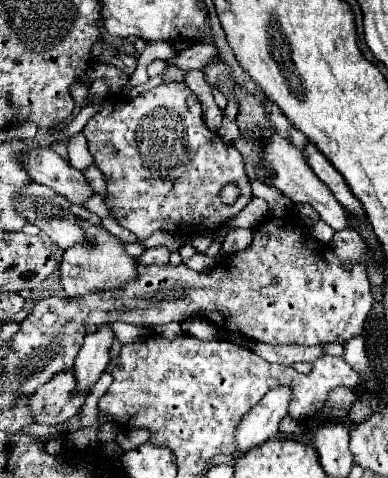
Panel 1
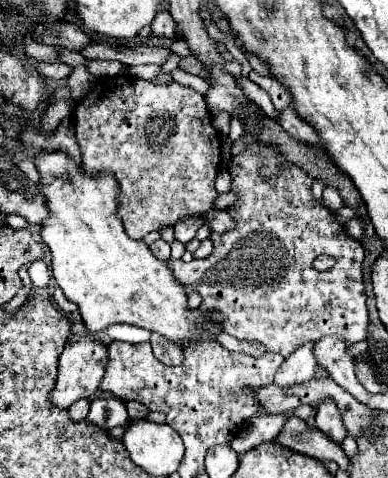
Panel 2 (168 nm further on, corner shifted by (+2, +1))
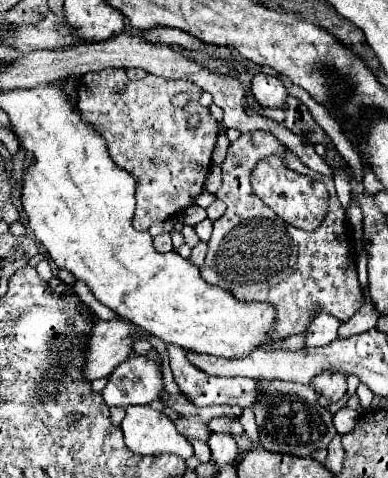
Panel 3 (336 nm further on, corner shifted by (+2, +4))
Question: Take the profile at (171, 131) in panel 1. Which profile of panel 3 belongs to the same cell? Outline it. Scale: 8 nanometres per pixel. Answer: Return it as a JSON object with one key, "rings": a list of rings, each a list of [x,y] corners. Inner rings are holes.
{"rings":[[[101,70],[85,74],[77,94],[77,106],[81,108],[83,118],[103,134],[113,162],[131,172],[137,180],[137,210],[133,216],[135,230],[149,230],[155,222],[163,222],[193,204],[195,196],[203,192],[211,152],[219,134],[209,108],[199,104],[203,90],[197,84],[189,80],[165,80],[153,74],[131,82],[125,70]],[[119,82],[127,84],[123,94],[113,90]],[[175,92],[189,92],[191,102],[185,108],[175,108],[171,104]],[[189,114],[201,116],[199,128],[189,128]]]}

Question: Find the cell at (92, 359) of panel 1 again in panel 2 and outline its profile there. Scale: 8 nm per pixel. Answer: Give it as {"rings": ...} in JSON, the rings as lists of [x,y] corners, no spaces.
{"rings":[[[63,151],[43,153],[37,159],[37,169],[41,173],[41,191],[51,211],[51,217],[41,225],[41,233],[43,241],[51,249],[53,277],[57,285],[63,289],[65,297],[79,305],[89,335],[99,335],[115,323],[131,323],[155,331],[179,345],[193,339],[201,341],[201,327],[205,327],[211,333],[211,339],[215,339],[221,333],[219,323],[213,323],[211,317],[203,315],[199,309],[187,309],[185,289],[175,281],[173,273],[167,269],[167,263],[155,259],[143,241],[135,241],[125,233],[123,223],[117,215],[117,183],[113,181],[113,175],[101,173],[91,177]]]}

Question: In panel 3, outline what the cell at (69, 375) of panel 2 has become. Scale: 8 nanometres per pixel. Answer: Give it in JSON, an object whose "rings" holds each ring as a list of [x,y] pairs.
{"rings":[[[113,318],[105,322],[99,320],[89,340],[87,364],[83,372],[85,378],[97,380],[109,376],[113,368],[117,368],[117,364],[129,358],[129,354],[133,352],[133,342],[137,338],[141,338],[139,330],[123,318]]]}

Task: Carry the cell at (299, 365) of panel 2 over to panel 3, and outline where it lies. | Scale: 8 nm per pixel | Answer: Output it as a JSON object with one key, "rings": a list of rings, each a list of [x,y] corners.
{"rings":[[[317,314],[313,324],[307,330],[305,346],[307,348],[315,348],[315,346],[331,344],[337,338],[339,326],[341,326],[341,322],[335,316],[331,316],[331,314]]]}

